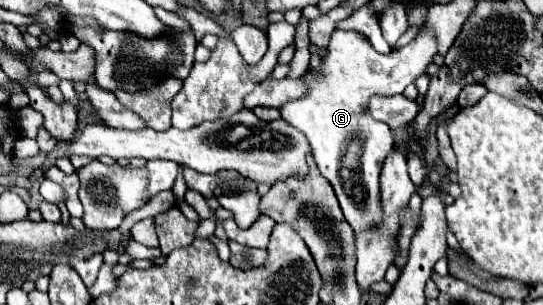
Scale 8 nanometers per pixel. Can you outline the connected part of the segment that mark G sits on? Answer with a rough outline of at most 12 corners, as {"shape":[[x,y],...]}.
{"shape":[[431,29],[381,55],[333,31],[307,97],[305,133],[355,233],[383,223],[379,173],[395,143],[365,111],[437,53]]}

